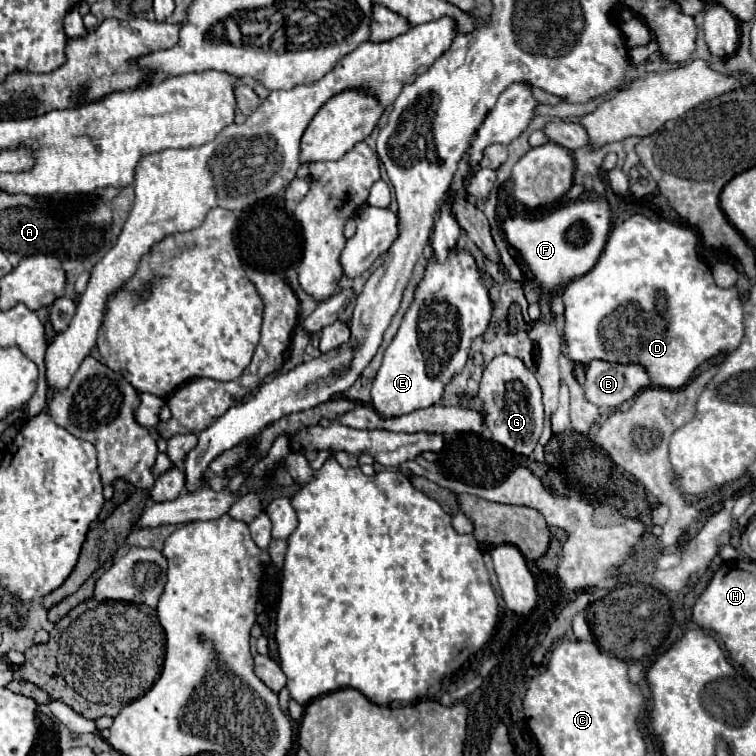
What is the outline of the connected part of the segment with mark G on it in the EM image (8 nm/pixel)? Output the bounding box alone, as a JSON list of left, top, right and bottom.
[478,357,544,457]

